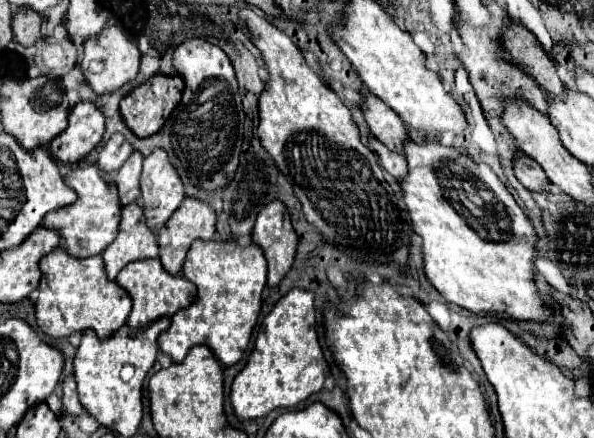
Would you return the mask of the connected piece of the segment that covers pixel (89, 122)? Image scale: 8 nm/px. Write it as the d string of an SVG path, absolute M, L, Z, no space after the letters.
M88 101L78 103L68 115L68 127L52 143L50 153L60 165L82 161L104 135L104 115Z

